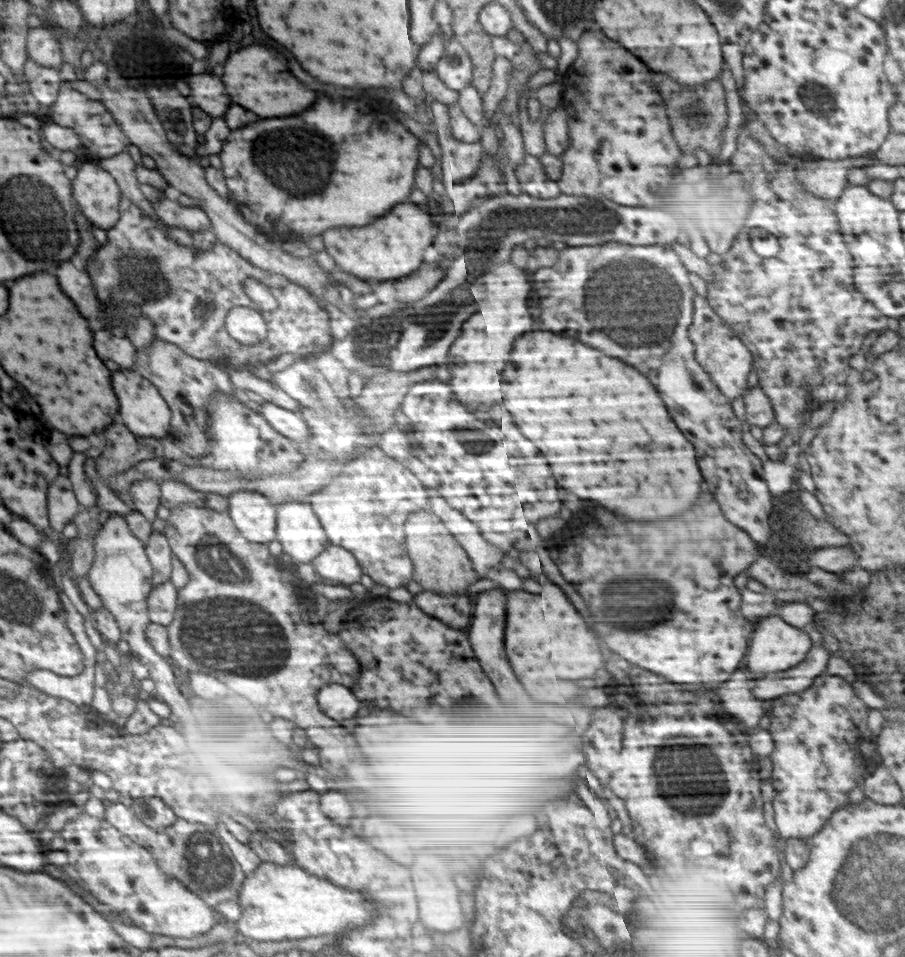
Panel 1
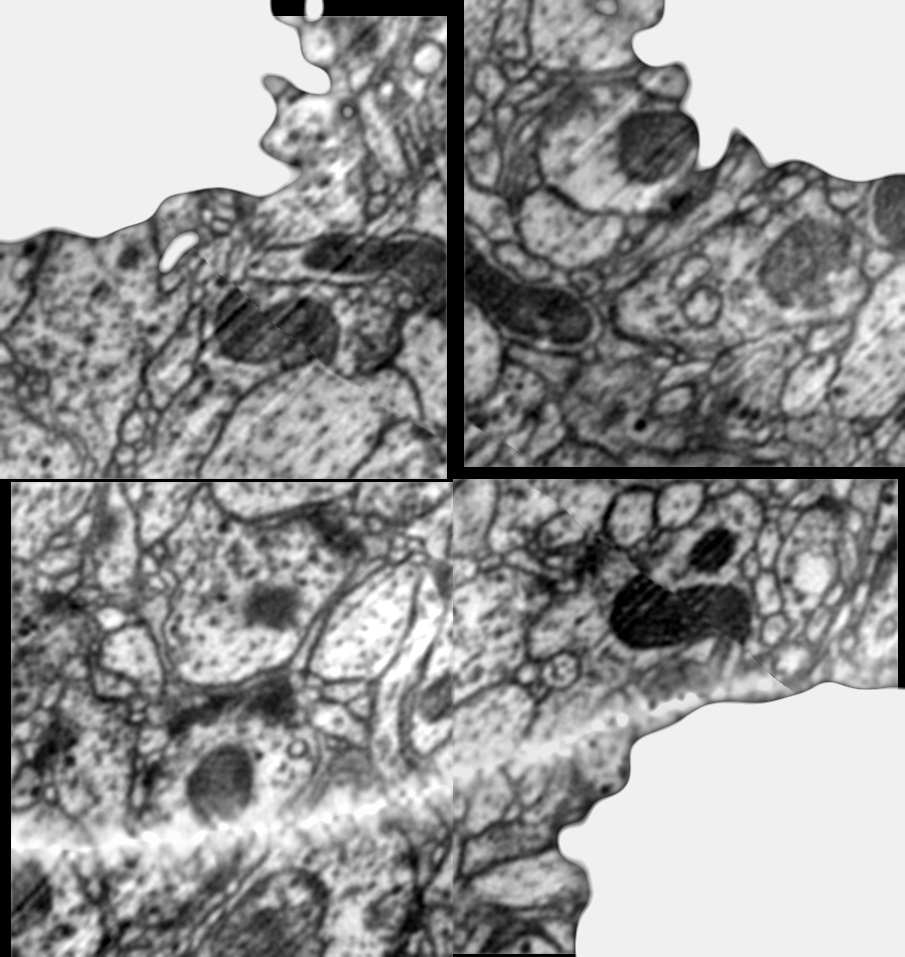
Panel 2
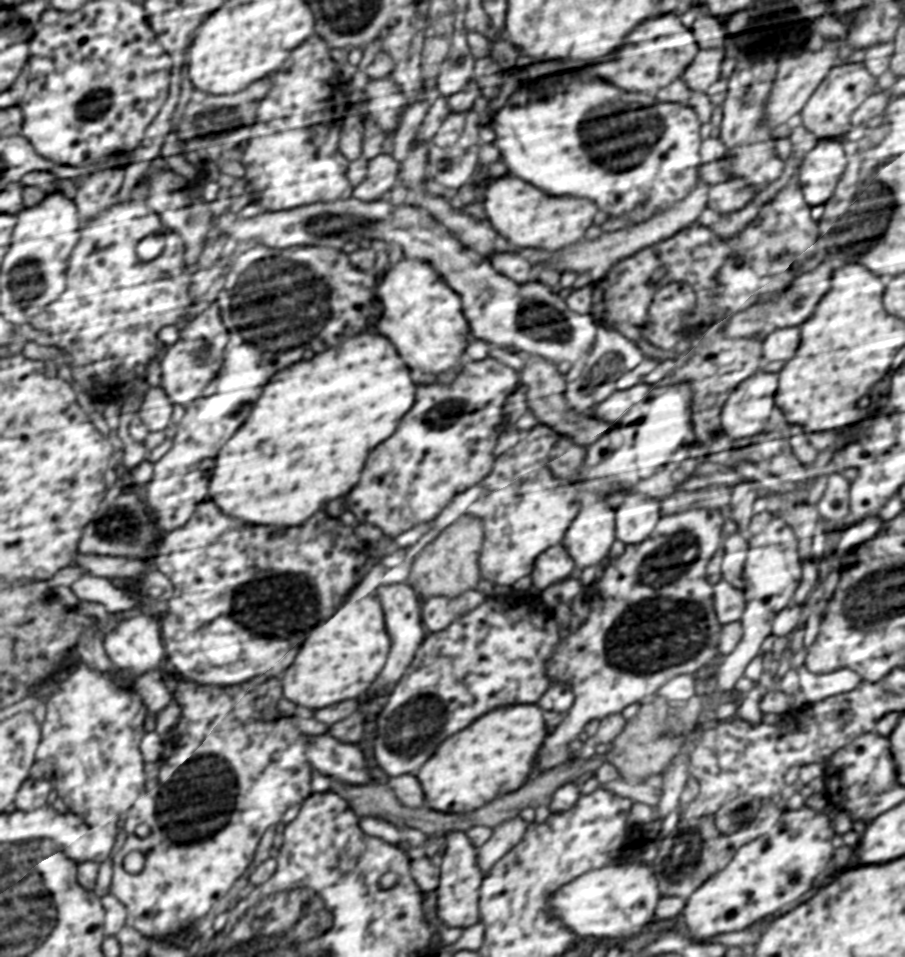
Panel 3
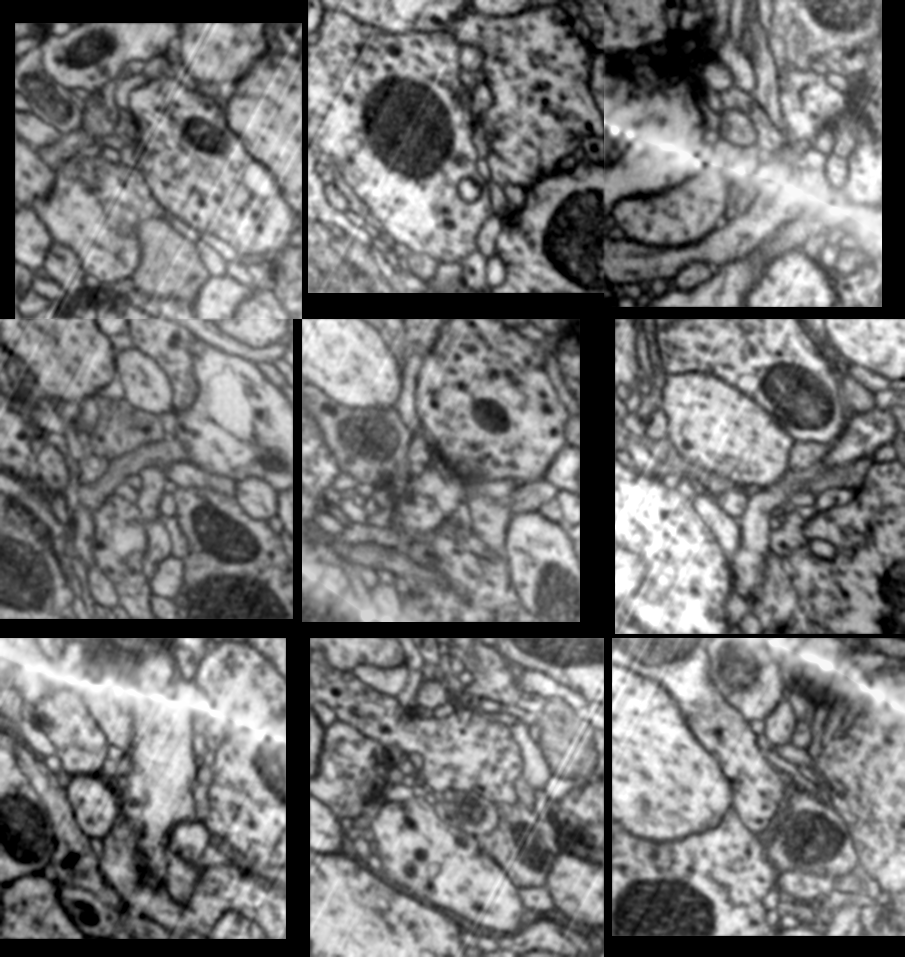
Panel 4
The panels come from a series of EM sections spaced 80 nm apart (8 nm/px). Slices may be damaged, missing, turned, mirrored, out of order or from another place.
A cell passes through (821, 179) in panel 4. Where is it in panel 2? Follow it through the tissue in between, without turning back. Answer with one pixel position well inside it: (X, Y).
(393, 219)

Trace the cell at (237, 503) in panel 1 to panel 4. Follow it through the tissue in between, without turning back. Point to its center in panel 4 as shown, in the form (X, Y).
(259, 498)

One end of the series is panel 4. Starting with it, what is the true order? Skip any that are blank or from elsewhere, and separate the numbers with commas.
4, 3, 1, 2

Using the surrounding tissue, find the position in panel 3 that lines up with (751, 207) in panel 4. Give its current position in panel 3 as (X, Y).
(456, 207)

